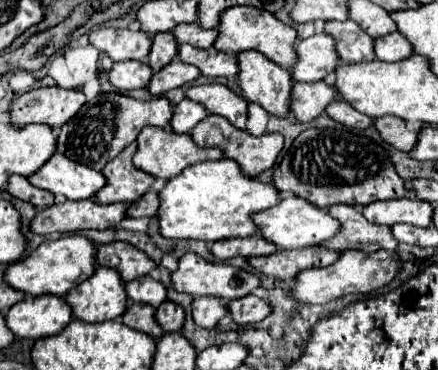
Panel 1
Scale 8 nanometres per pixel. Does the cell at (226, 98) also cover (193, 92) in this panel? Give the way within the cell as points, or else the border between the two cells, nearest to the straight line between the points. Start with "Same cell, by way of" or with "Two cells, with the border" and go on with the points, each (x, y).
Same cell, by way of (211, 92)

